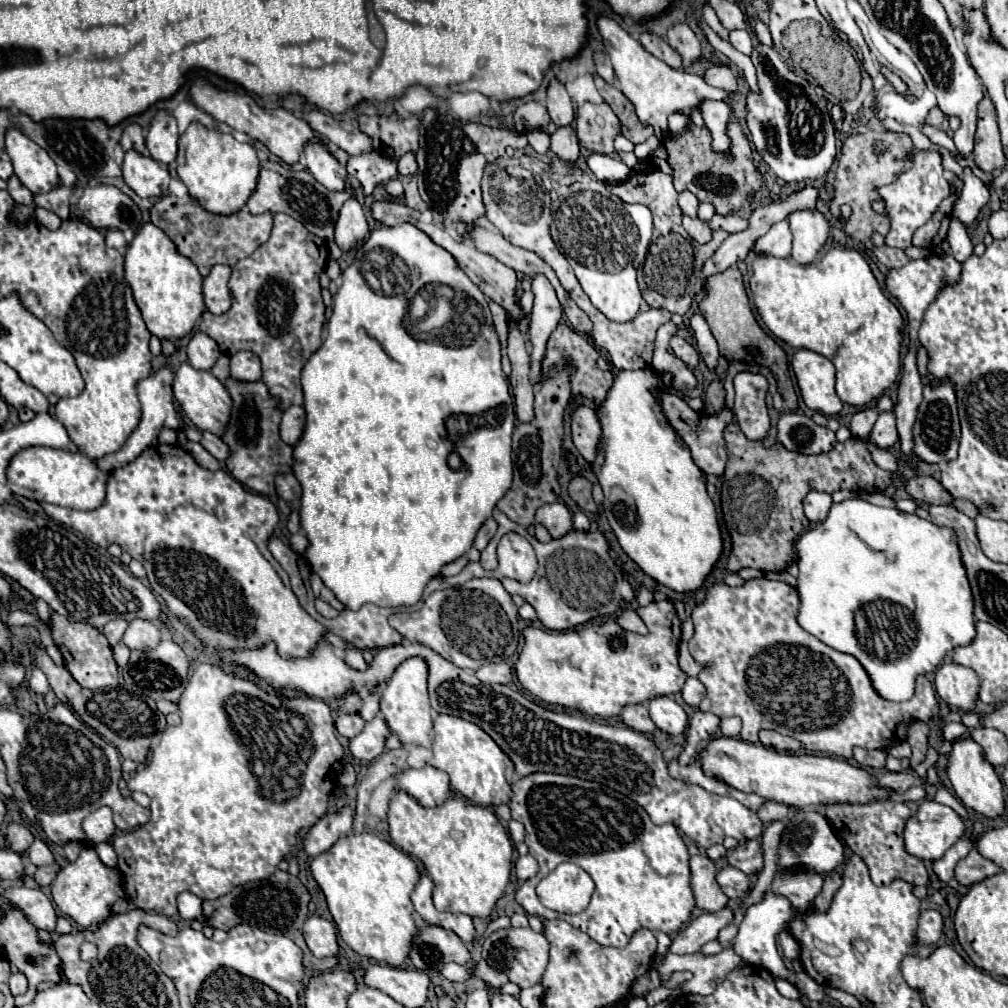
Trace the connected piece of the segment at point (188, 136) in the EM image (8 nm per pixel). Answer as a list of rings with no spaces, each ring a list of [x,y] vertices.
[[[198,120],[190,122],[178,140],[178,176],[188,186],[188,192],[208,208],[208,212],[238,212],[256,188],[258,170],[260,162],[250,144],[238,142],[232,134],[206,128]]]

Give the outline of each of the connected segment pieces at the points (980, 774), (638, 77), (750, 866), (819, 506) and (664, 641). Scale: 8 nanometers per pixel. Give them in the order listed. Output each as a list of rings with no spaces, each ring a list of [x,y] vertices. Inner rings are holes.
[[[968,738],[956,740],[952,746],[952,754],[948,756],[948,770],[946,772],[952,782],[954,794],[966,808],[970,808],[972,812],[976,812],[988,820],[996,820],[998,816],[1004,814],[1002,782],[996,776],[992,764],[988,764],[988,760],[984,760],[984,752],[980,752],[980,744],[976,744],[974,740],[968,740]]]
[[[598,14],[596,28],[602,36],[604,52],[612,62],[620,90],[634,104],[638,118],[644,124],[654,126],[654,132],[660,140],[662,140],[662,134],[668,132],[668,124],[666,124],[668,114],[678,110],[688,110],[692,104],[698,104],[698,100],[702,100],[704,94],[707,95],[707,99],[727,101],[728,93],[722,89],[712,88],[710,84],[704,82],[702,76],[688,74],[686,70],[674,70],[660,58],[646,52],[646,48],[636,38],[632,38],[614,18]]]
[[[746,840],[728,854],[728,864],[740,868],[744,874],[756,874],[762,870],[762,848],[758,840]]]
[[[810,490],[804,498],[804,512],[810,522],[822,522],[828,516],[828,510],[832,506],[832,496],[826,492]]]
[[[670,600],[648,604],[648,634],[638,636],[634,632],[624,632],[616,620],[606,620],[604,624],[590,624],[564,632],[548,632],[528,626],[524,630],[524,648],[516,662],[516,676],[520,684],[532,692],[536,698],[558,704],[564,708],[576,708],[588,716],[616,718],[626,704],[642,704],[656,696],[672,696],[682,690],[686,682],[686,672],[678,666],[678,642],[680,642],[680,618],[676,616],[674,604]]]

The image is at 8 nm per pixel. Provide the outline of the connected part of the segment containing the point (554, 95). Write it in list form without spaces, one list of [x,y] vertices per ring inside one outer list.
[[[552,80],[548,84],[546,94],[548,94],[546,96],[546,108],[548,108],[548,114],[550,114],[552,122],[556,126],[572,124],[574,108],[572,108],[572,102],[570,102],[570,96],[568,96],[564,84],[560,84],[558,80]]]

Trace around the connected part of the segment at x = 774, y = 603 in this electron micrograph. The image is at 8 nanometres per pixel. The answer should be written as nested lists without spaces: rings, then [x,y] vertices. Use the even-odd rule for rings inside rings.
[[[752,578],[736,588],[712,584],[706,590],[704,602],[692,612],[694,636],[688,642],[690,654],[704,666],[698,676],[698,680],[706,686],[706,696],[698,706],[702,712],[712,712],[720,718],[740,716],[740,738],[744,742],[756,744],[760,730],[776,730],[784,736],[800,740],[810,752],[824,752],[846,760],[852,760],[854,746],[862,746],[866,750],[892,748],[894,744],[906,740],[910,722],[930,720],[936,716],[938,700],[934,686],[926,676],[918,676],[916,694],[908,702],[888,702],[880,698],[854,656],[832,650],[796,622],[798,606],[800,598],[792,586],[768,578]]]

